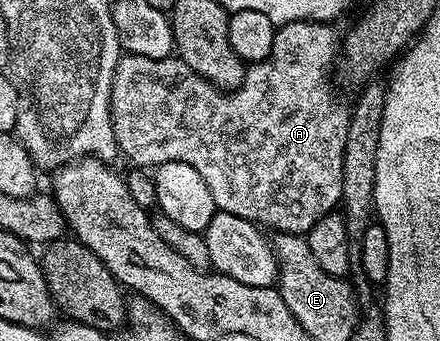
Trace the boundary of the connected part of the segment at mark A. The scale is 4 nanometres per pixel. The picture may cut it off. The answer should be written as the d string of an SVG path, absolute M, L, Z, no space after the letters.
M296 20L290 24L280 25L274 34L274 45L271 46L271 52L262 61L250 63L245 69L241 87L229 91L216 88L202 76L195 74L195 70L191 70L191 66L187 66L187 62L183 62L176 55L167 58L122 55L121 61L115 66L113 89L109 99L111 122L118 153L122 157L126 156L131 163L142 164L148 170L167 162L187 162L192 169L199 172L200 177L210 188L211 197L214 199L214 206L217 210L235 214L239 218L247 218L266 229L273 228L274 233L290 232L296 236L305 236L311 230L311 226L315 226L315 222L319 222L319 218L330 215L340 205L341 191L343 190L343 146L347 146L350 109L348 107L340 108L333 101L333 96L329 93L329 80L325 77L329 72L329 67L332 64L334 67L339 56L339 34L337 38L337 32L333 27L332 23L320 20Z

